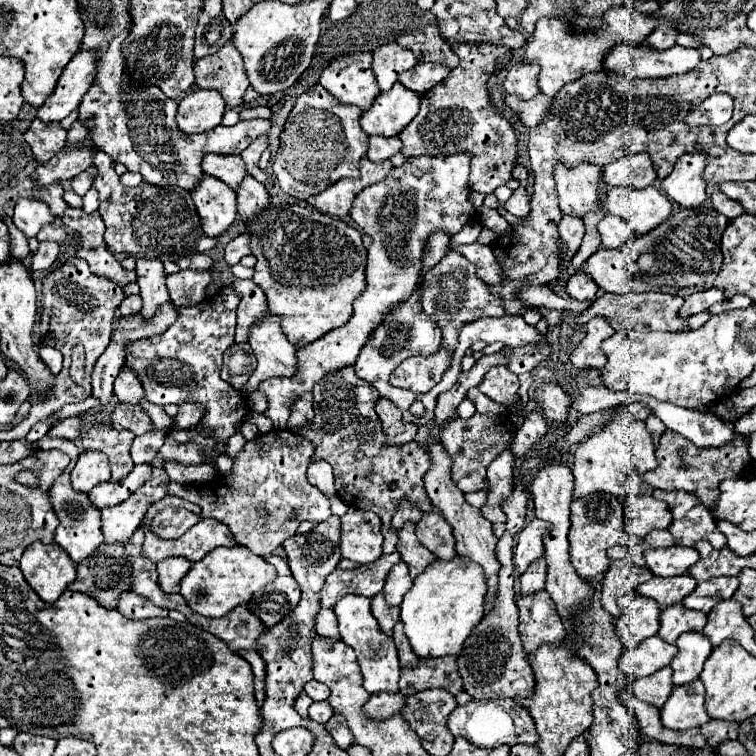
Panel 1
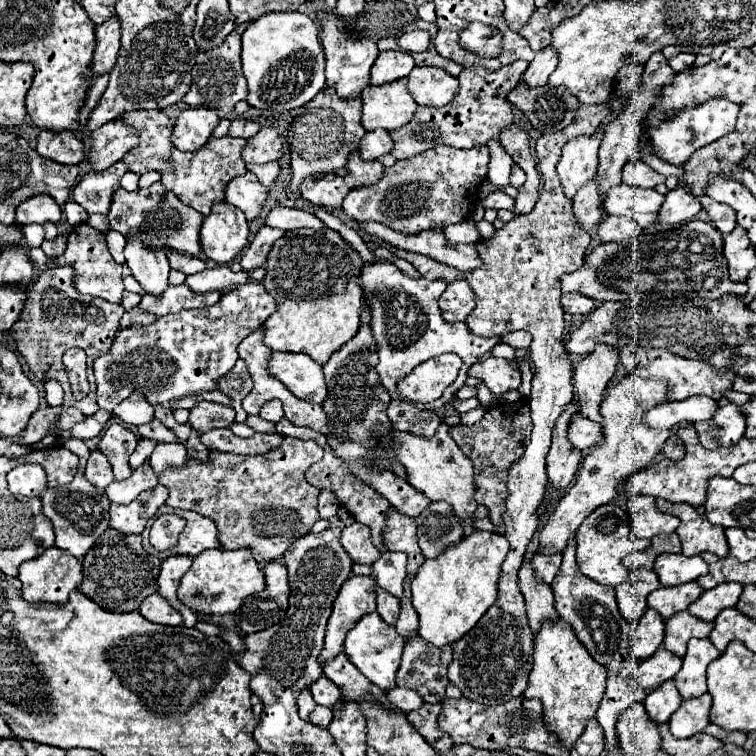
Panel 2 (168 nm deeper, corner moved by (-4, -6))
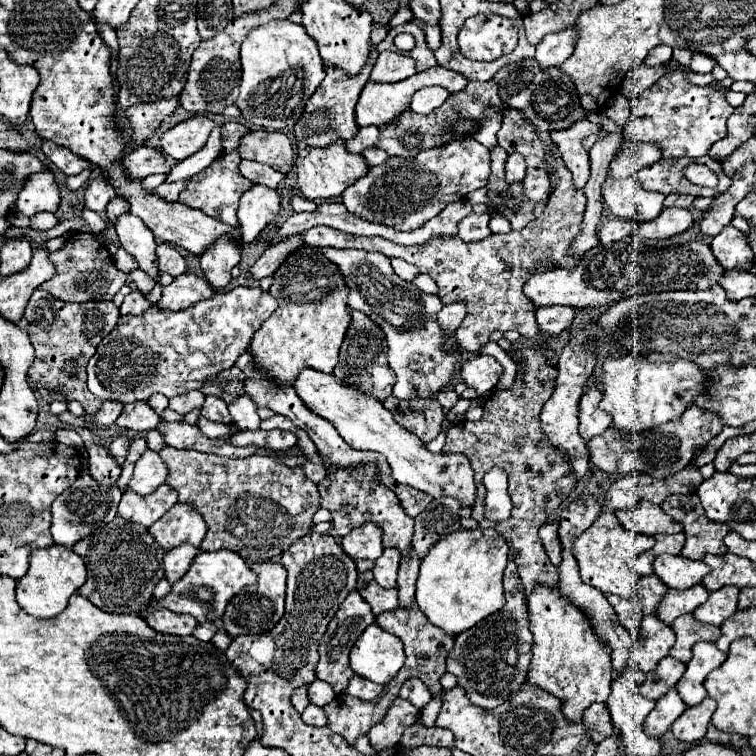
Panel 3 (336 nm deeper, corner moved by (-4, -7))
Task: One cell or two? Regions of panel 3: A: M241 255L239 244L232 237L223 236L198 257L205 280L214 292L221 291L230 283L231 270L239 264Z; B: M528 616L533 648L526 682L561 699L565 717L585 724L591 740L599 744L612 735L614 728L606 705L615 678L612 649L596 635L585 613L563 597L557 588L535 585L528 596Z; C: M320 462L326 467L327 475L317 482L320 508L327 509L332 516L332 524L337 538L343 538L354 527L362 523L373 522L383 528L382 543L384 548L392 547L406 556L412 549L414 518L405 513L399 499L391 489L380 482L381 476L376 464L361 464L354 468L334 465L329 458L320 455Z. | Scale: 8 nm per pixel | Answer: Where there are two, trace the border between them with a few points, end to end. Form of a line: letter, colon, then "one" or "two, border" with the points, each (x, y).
A: one
B: two, border (605, 702), (593, 702), (582, 713), (582, 721)
C: one

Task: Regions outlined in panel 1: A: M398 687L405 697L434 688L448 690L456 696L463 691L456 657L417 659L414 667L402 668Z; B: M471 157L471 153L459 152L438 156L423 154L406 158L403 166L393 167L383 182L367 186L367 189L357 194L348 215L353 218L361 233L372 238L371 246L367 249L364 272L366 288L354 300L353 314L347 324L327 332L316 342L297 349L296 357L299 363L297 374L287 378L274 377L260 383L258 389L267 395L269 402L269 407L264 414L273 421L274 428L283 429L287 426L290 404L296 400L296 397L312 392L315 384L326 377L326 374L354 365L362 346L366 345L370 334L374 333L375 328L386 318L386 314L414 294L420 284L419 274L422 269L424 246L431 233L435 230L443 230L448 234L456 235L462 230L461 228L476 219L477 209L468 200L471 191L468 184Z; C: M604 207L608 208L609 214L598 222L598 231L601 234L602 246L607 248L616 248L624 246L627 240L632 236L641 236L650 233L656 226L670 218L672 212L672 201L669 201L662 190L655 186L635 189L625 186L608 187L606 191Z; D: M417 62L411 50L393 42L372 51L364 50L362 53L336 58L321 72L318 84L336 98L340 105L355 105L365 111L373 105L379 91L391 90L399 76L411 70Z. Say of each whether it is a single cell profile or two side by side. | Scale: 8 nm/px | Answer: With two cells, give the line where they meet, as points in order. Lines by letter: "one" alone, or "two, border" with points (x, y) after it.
A: one
B: one
C: two, border (609, 214), (617, 215), (625, 220), (631, 226), (634, 234)
D: two, border (372, 51), (370, 66), (380, 90)

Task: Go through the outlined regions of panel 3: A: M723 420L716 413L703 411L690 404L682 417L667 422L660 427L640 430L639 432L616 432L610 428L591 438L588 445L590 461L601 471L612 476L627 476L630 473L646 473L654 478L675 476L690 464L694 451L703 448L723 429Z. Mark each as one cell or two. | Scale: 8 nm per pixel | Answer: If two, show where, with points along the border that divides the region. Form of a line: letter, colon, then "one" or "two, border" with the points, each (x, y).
A: one

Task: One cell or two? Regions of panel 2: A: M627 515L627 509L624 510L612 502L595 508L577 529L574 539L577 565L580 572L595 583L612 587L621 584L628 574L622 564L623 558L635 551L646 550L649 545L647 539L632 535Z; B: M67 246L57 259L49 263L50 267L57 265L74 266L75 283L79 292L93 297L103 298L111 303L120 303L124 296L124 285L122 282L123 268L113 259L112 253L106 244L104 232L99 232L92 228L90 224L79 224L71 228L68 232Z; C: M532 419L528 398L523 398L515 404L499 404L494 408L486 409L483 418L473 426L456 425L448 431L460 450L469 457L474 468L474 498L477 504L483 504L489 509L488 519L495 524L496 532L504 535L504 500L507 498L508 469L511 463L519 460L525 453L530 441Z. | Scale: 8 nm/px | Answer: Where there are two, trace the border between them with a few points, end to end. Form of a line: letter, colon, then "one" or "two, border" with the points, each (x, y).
A: one
B: one
C: one

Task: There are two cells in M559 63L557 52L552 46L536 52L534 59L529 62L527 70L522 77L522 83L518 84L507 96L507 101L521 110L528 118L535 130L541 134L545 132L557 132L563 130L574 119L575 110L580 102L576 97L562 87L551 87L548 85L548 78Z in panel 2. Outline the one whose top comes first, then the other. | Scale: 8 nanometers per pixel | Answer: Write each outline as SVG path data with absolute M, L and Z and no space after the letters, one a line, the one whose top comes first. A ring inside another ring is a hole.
M552 46L536 52L522 77L524 87L533 89L548 85L548 78L559 63L557 52Z
M520 83L507 96L507 101L521 110L541 134L563 130L574 119L580 102L562 87L545 85L529 89Z

